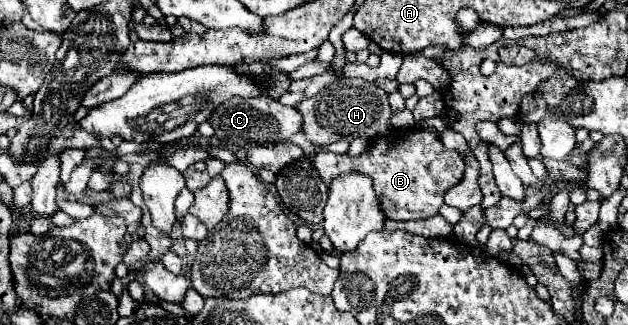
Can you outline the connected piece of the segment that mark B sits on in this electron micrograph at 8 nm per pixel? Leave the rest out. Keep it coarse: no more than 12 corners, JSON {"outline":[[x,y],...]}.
{"outline":[[393,129],[361,155],[319,151],[329,185],[373,177],[389,219],[439,213],[465,165],[427,129]]}

